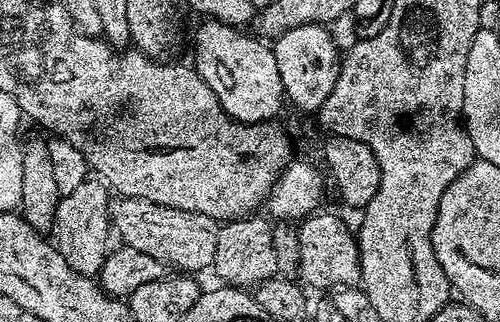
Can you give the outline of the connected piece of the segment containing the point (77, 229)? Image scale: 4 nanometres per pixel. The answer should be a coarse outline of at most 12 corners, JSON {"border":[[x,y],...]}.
{"border":[[87,179],[56,207],[52,244],[99,276],[111,248],[111,190]]}

